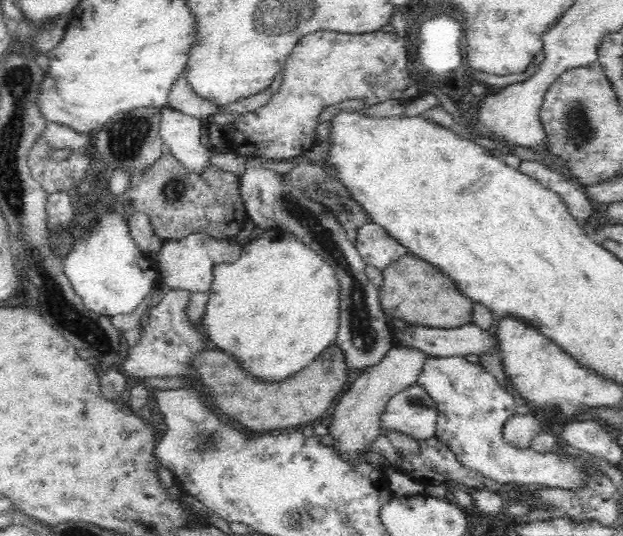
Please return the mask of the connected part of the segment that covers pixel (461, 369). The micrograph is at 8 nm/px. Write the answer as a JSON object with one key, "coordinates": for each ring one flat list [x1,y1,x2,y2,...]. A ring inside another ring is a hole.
{"coordinates":[[458,356,432,357,425,362,417,384,437,404,435,436,449,446,466,468,479,472,492,482,581,489,585,487,588,475,600,471,591,461,576,455,558,454,558,450,518,449,508,443,504,439,503,428,506,420,516,414,516,402,480,362,472,363]]}

